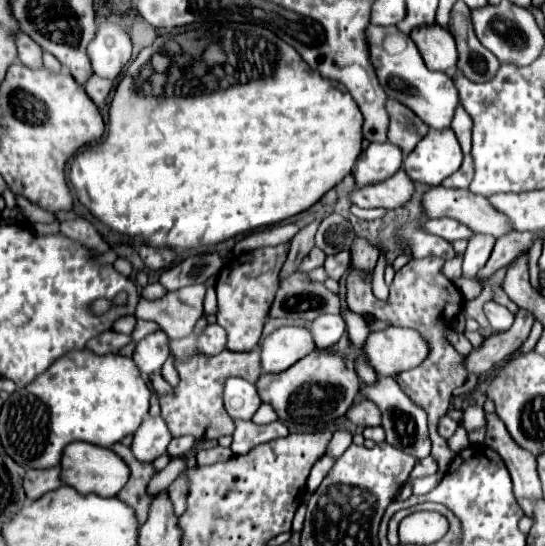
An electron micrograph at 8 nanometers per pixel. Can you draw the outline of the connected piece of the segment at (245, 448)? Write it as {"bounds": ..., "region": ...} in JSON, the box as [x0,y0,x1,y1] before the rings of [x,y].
{"bounds":[231,420,289,454],"region":[[[233,420],[233,424],[235,424],[235,430],[231,434],[233,454],[247,454],[259,444],[265,444],[265,442],[271,442],[275,438],[283,438],[289,434],[281,420],[275,420],[265,426],[257,426],[249,420]]]}

